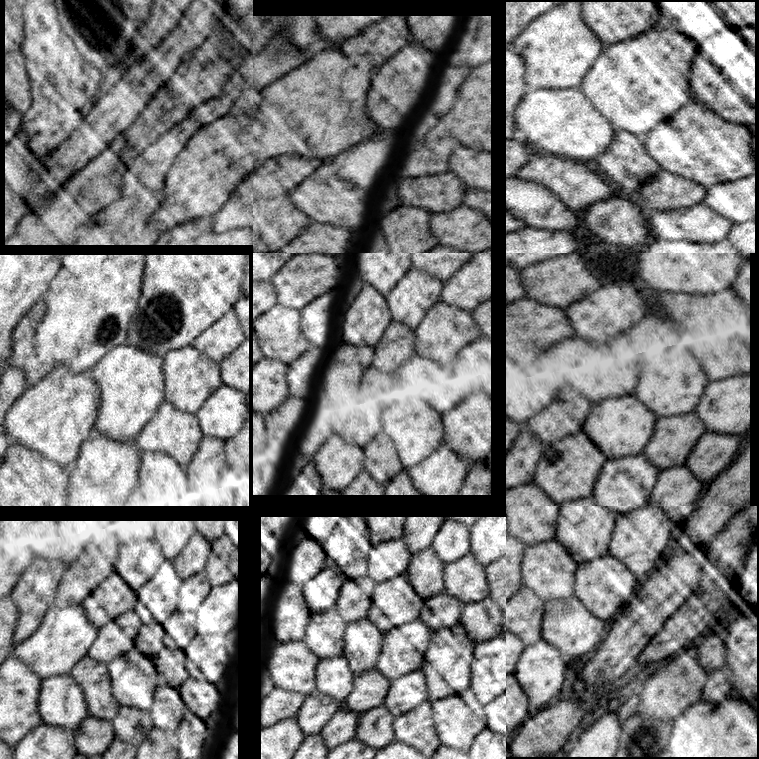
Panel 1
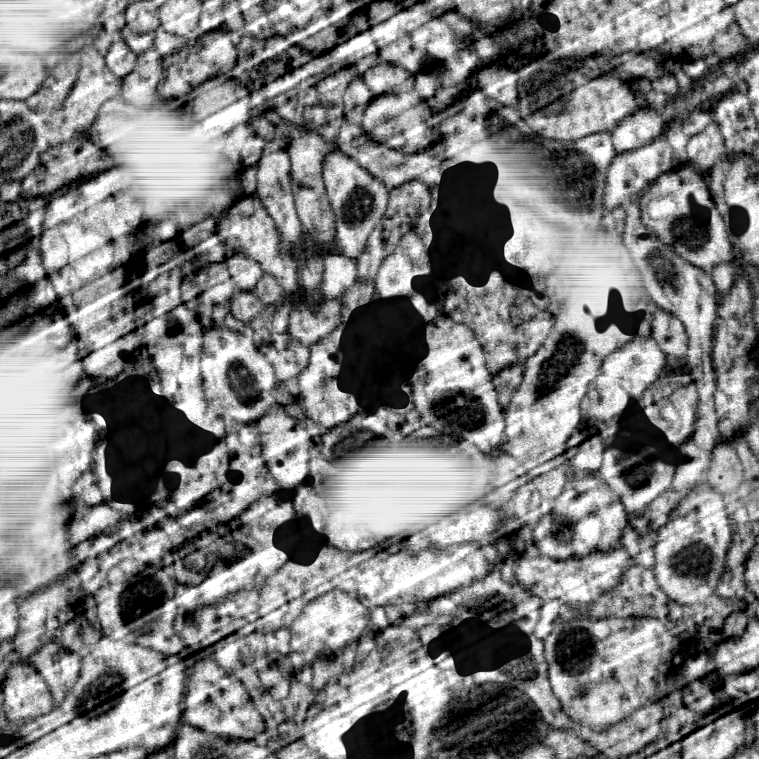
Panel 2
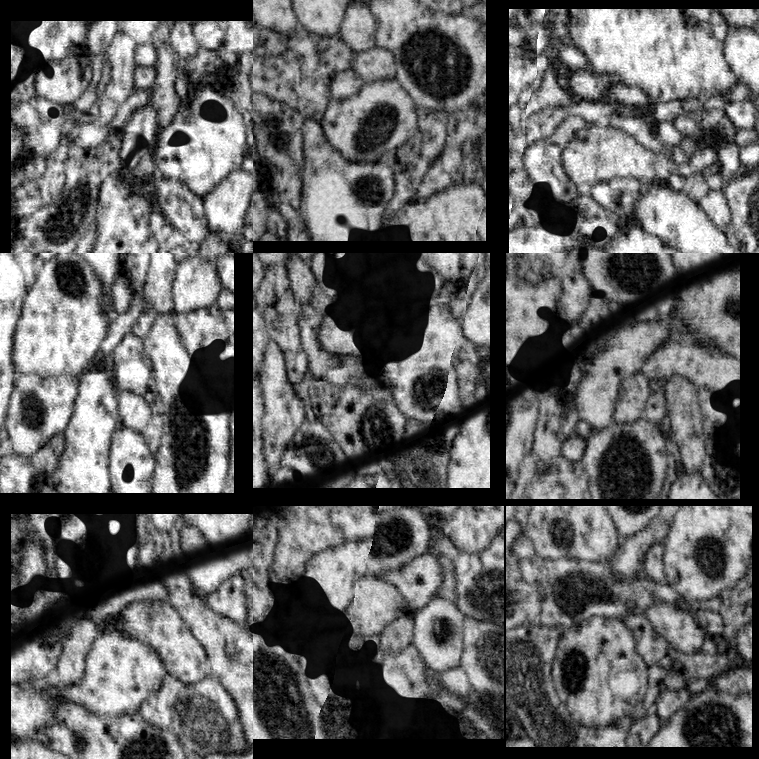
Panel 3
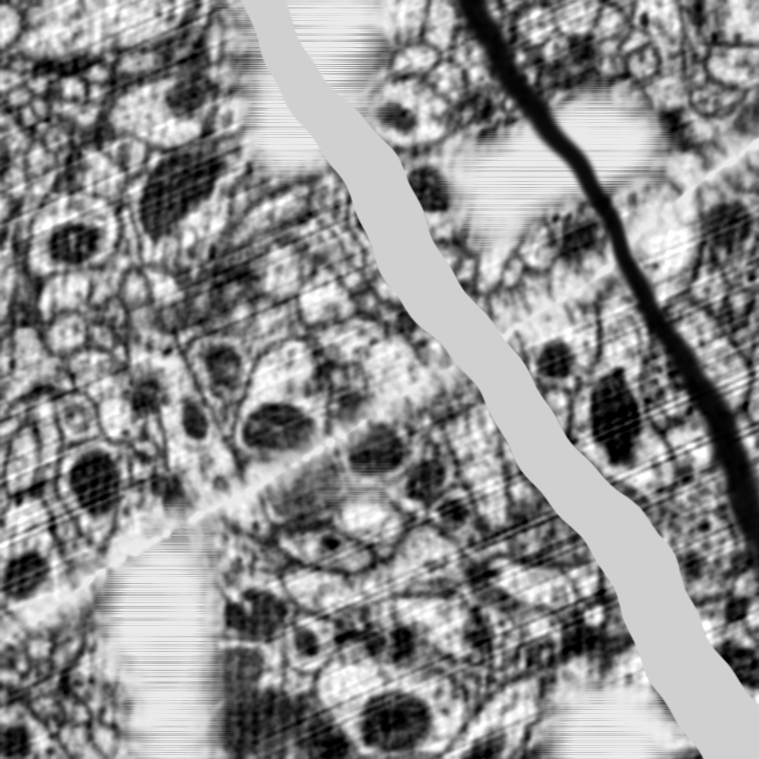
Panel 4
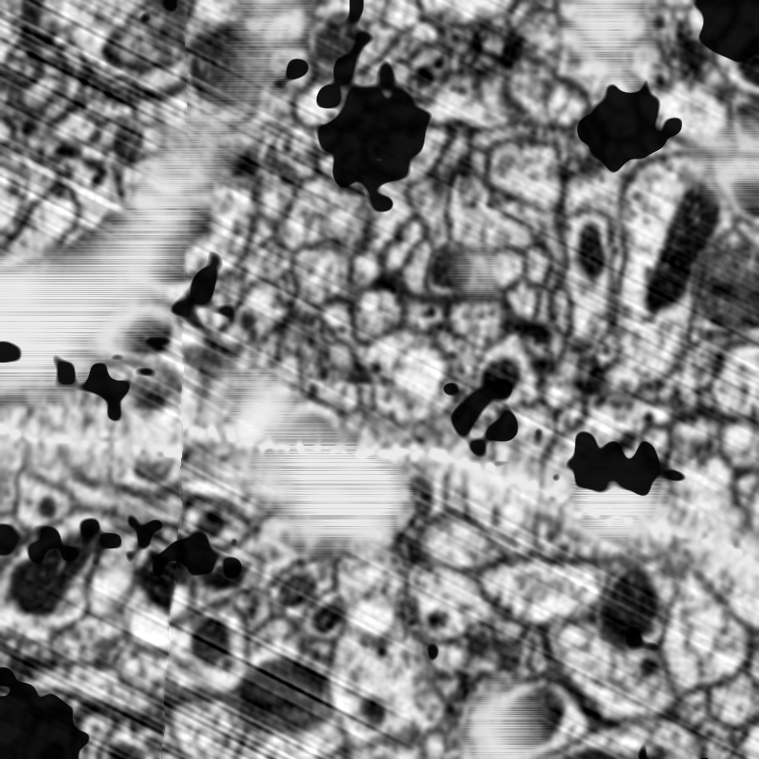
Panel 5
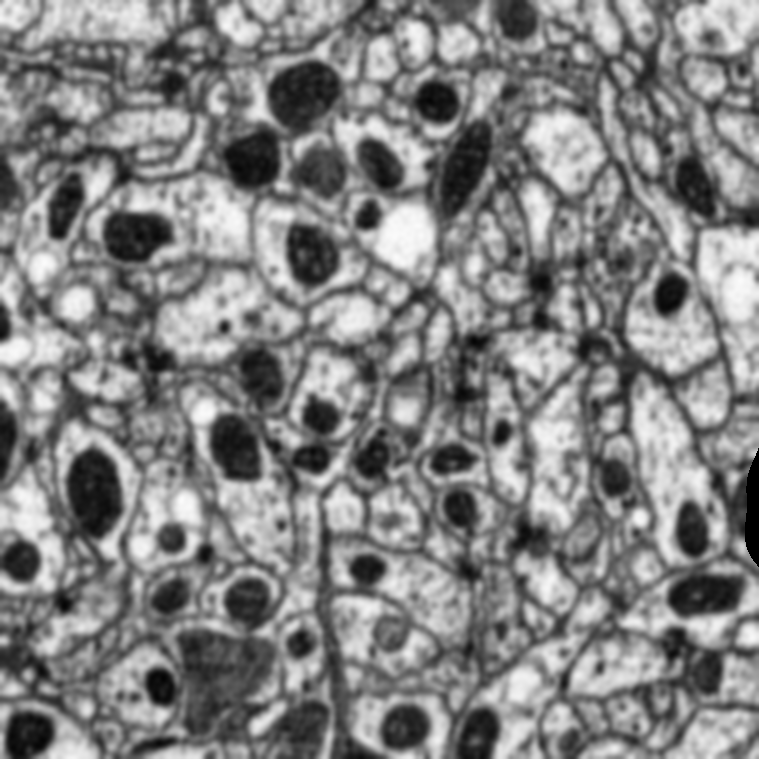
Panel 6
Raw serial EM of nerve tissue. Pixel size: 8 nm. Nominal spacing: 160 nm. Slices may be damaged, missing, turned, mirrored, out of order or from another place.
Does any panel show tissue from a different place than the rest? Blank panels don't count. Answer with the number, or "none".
1

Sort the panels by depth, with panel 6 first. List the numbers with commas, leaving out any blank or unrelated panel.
6, 3, 4, 2, 5

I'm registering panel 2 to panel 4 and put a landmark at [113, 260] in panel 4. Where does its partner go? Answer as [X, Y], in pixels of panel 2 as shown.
[631, 251]

